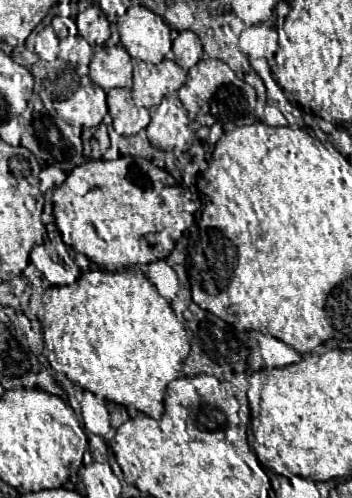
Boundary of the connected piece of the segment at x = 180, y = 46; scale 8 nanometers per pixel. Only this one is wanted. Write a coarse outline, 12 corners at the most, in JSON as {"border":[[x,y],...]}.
{"border":[[180,31],[172,43],[174,61],[188,71],[202,57],[192,31]]}

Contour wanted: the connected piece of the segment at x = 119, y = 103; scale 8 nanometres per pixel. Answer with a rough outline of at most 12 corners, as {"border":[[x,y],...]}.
{"border":[[110,89],[108,113],[118,135],[148,127],[150,113],[134,105],[130,89]]}

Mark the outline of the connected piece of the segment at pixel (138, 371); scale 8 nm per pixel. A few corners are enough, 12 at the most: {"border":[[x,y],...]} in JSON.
{"border":[[140,271],[42,297],[46,359],[162,417],[190,341]]}

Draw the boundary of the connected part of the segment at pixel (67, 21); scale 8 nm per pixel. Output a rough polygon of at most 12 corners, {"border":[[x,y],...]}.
{"border":[[54,17],[56,35],[76,35],[76,25],[70,17]]}

